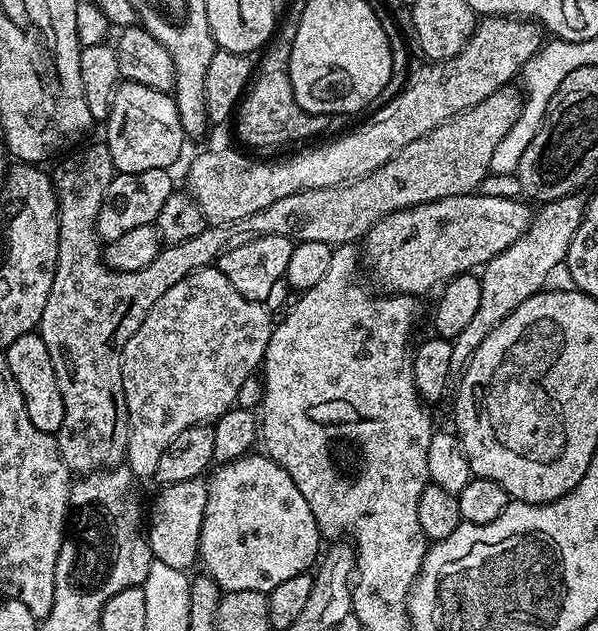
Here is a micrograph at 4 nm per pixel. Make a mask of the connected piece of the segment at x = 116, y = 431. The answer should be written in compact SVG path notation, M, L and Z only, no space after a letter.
M513 84L502 86L492 96L487 96L480 104L467 109L458 116L441 123L425 136L413 140L405 148L393 156L381 168L369 172L369 176L349 182L345 186L321 188L320 190L302 190L293 192L293 196L281 196L269 208L257 212L253 216L245 216L228 226L208 225L193 240L183 240L181 244L164 245L161 257L153 260L149 268L141 268L141 272L117 272L110 270L101 257L101 239L95 230L97 212L101 208L101 200L109 188L109 184L117 173L113 160L109 156L106 144L99 146L80 145L76 154L71 154L56 170L53 170L53 185L59 201L59 247L57 248L57 268L53 276L53 288L49 288L49 300L45 300L45 312L41 312L41 320L37 332L45 340L45 348L49 348L49 360L53 360L53 372L57 372L57 388L61 388L61 400L65 400L65 420L61 420L61 428L57 435L61 460L68 471L76 475L93 474L97 470L114 468L124 461L127 452L127 405L125 392L121 384L121 355L125 344L129 344L129 336L141 328L145 316L149 316L149 308L194 270L204 270L206 266L215 266L219 258L235 248L237 244L248 242L257 236L285 236L292 243L320 241L329 247L336 248L347 243L358 243L385 216L393 212L423 203L430 203L449 196L474 193L478 186L490 173L493 153L513 128L520 110L523 107L522 91Z

